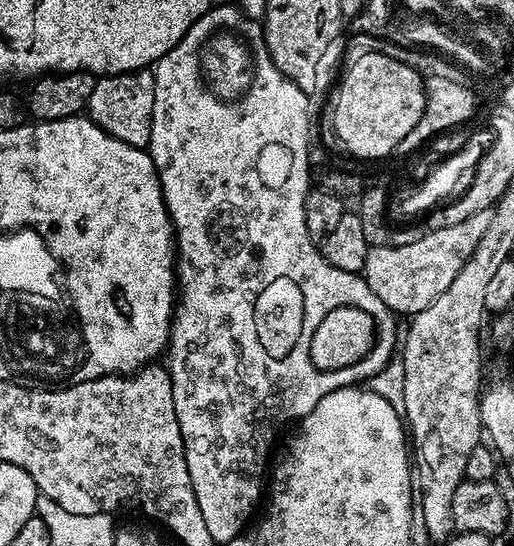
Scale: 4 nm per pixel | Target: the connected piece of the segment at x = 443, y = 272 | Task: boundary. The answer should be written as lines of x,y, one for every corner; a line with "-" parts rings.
491,210
474,212
462,224
454,224
451,228
428,230
417,236
410,244
401,246
374,246
369,249
362,277
368,286
392,309
397,316
411,316
422,312
422,308
430,308
450,284
454,284
454,276
462,272
462,264
470,260
474,248
478,248
478,240
486,233
492,219

